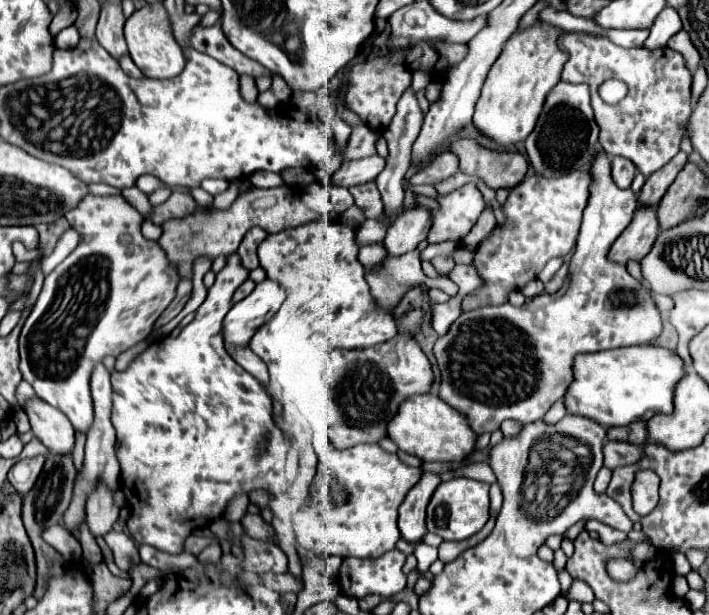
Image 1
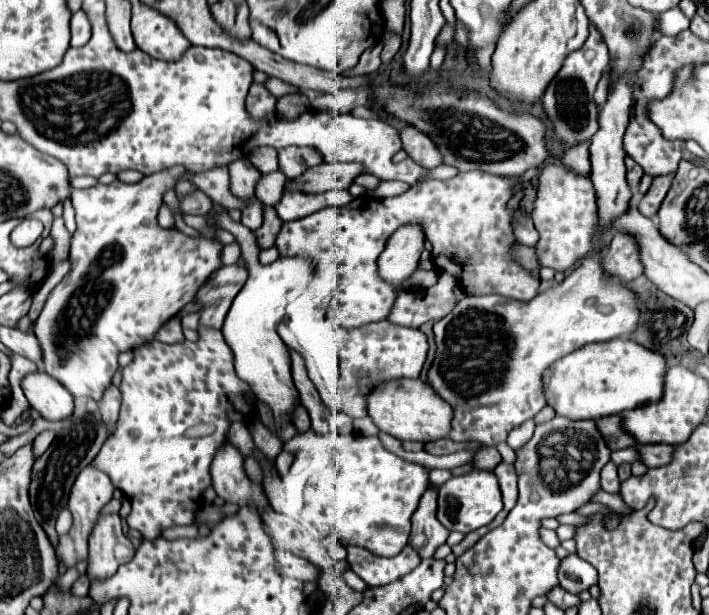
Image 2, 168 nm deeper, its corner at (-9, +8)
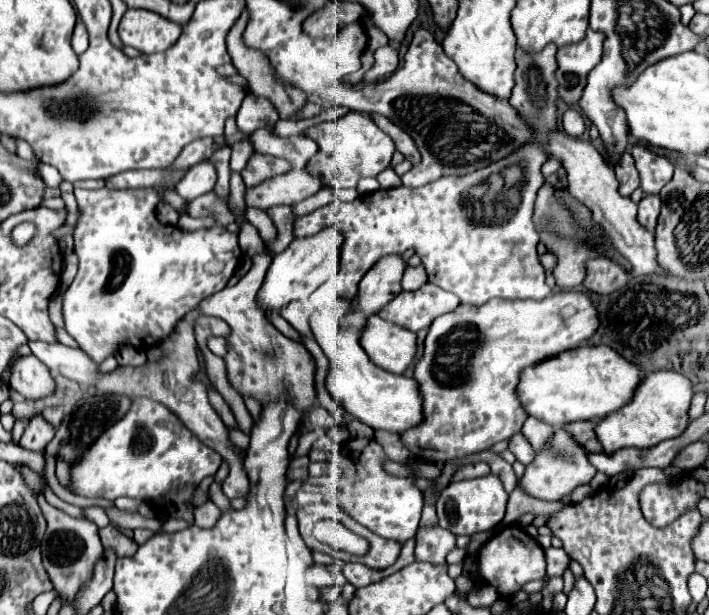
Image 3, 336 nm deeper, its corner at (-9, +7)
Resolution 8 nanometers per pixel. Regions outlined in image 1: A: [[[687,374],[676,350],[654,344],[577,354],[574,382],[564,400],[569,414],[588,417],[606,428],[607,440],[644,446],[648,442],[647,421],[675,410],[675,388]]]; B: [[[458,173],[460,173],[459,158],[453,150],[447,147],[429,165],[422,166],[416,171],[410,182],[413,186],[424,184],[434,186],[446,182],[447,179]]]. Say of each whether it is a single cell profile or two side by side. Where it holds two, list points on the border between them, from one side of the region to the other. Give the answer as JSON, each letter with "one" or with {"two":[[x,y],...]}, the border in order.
{"A":{"two":[[646,422],[639,420],[626,425],[615,425],[606,428]]},"B":"one"}

